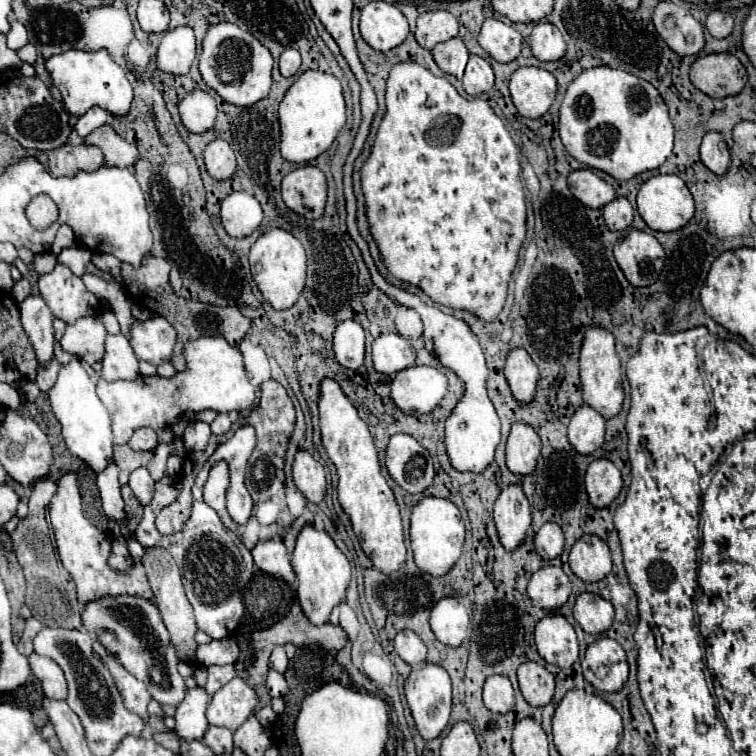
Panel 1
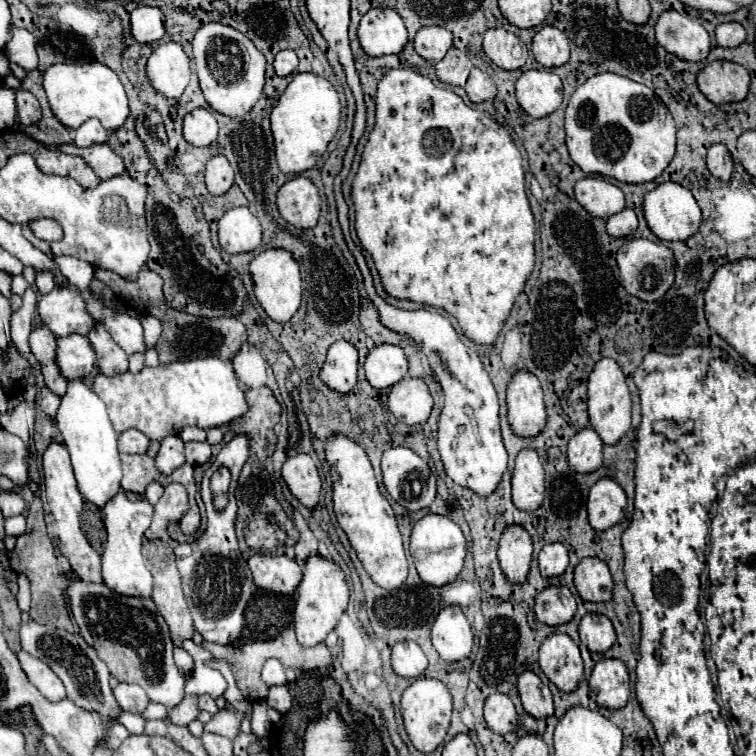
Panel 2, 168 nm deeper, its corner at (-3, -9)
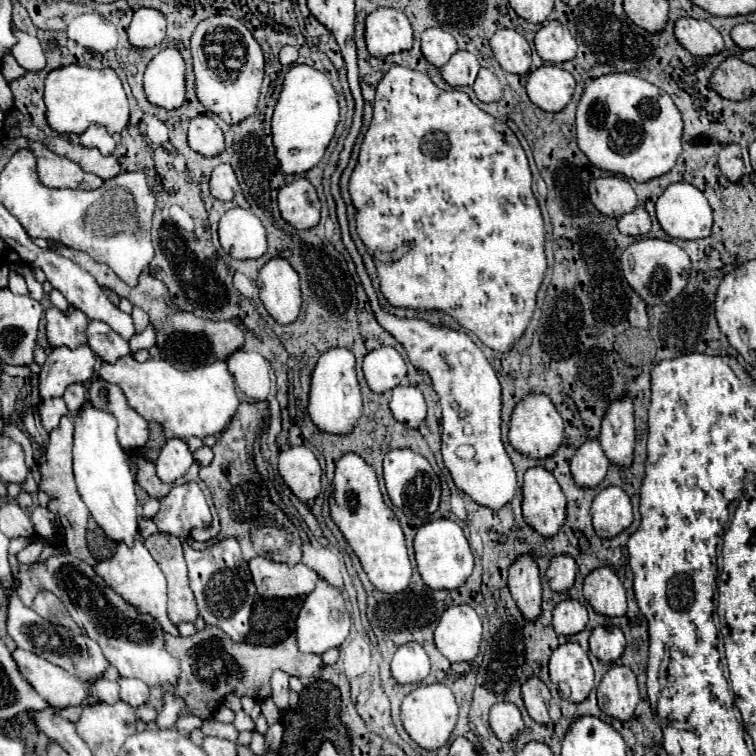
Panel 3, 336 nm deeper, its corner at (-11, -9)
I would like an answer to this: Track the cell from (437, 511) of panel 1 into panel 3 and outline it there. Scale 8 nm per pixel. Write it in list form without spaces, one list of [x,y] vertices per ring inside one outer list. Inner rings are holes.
[[[434,519],[418,529],[414,537],[414,559],[422,581],[432,589],[458,589],[474,569],[474,557],[464,531],[452,519]]]

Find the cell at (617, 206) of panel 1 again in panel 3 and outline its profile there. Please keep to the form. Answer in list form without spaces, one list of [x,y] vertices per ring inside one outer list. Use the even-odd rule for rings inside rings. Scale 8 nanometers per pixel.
[[[636,207],[634,211],[622,215],[618,219],[618,229],[620,233],[624,235],[632,235],[632,237],[640,237],[640,235],[646,235],[650,231],[652,223],[650,223],[650,215],[644,207]]]

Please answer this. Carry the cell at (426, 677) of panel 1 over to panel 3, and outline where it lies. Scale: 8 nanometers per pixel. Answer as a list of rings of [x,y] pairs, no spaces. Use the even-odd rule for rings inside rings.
[[[420,685],[412,693],[408,693],[402,701],[402,725],[406,733],[424,749],[440,749],[446,745],[458,717],[458,705],[454,701],[452,691],[446,685]]]

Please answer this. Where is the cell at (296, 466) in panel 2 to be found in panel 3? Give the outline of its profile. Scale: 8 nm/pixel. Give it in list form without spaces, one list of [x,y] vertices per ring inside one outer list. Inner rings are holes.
[[[304,445],[280,451],[278,473],[282,475],[290,491],[304,503],[316,499],[316,495],[320,493],[322,469],[314,453]]]

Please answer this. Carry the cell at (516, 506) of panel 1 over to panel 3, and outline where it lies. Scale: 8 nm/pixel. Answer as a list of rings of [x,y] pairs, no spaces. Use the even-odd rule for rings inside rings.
[[[520,557],[508,575],[508,589],[524,619],[534,621],[540,617],[542,603],[542,587],[538,577],[538,565],[532,557]]]

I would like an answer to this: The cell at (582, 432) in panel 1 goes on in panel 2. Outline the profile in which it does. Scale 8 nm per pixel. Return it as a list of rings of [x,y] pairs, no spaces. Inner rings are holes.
[[[594,427],[580,429],[568,441],[568,463],[578,473],[592,473],[602,465],[602,439]]]

